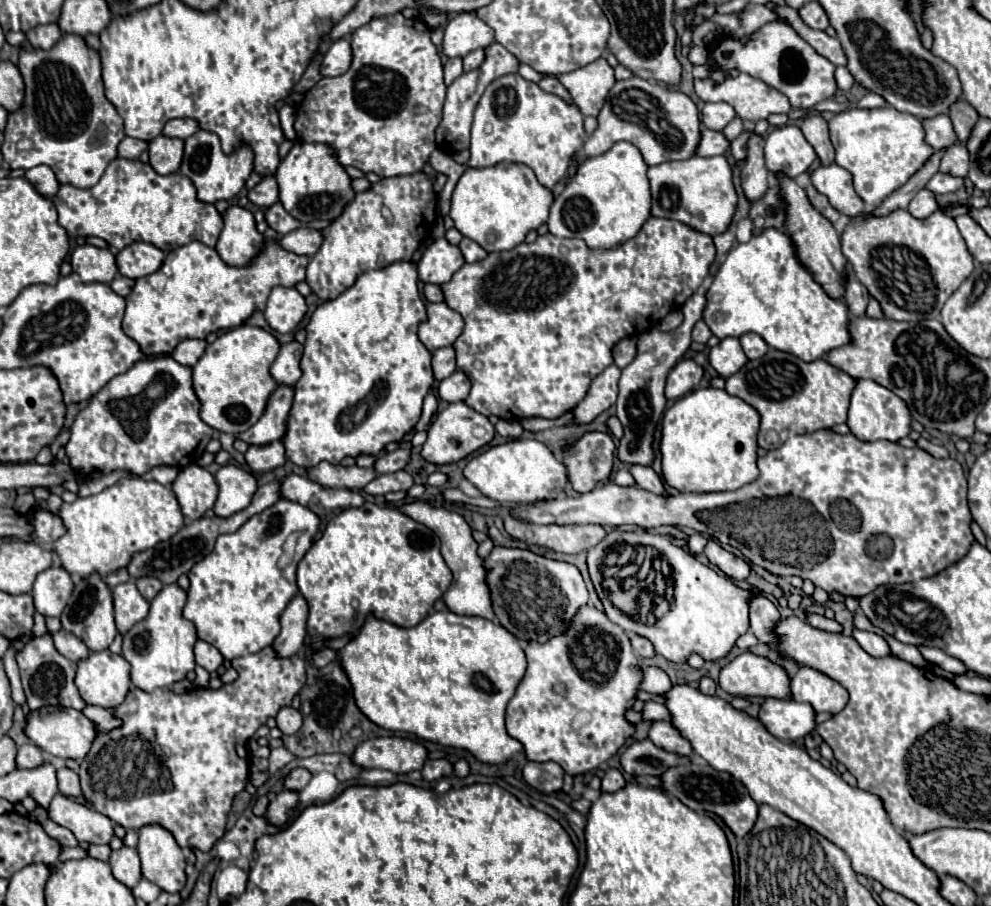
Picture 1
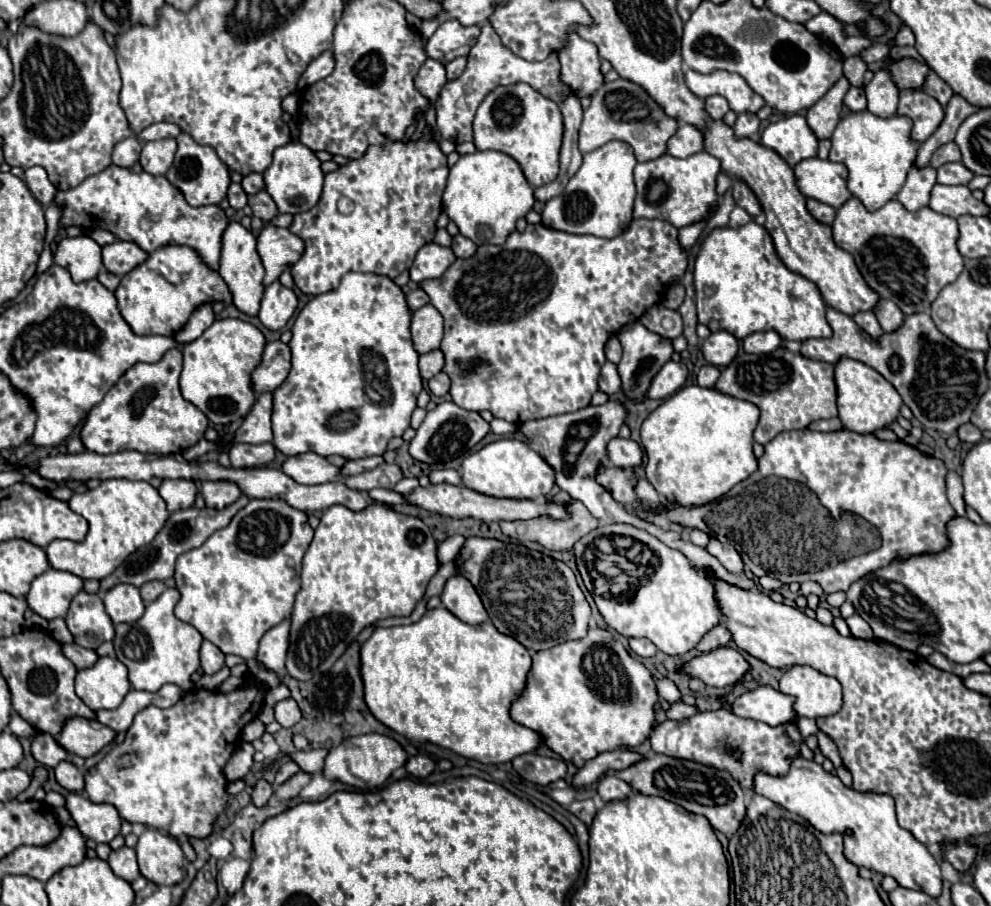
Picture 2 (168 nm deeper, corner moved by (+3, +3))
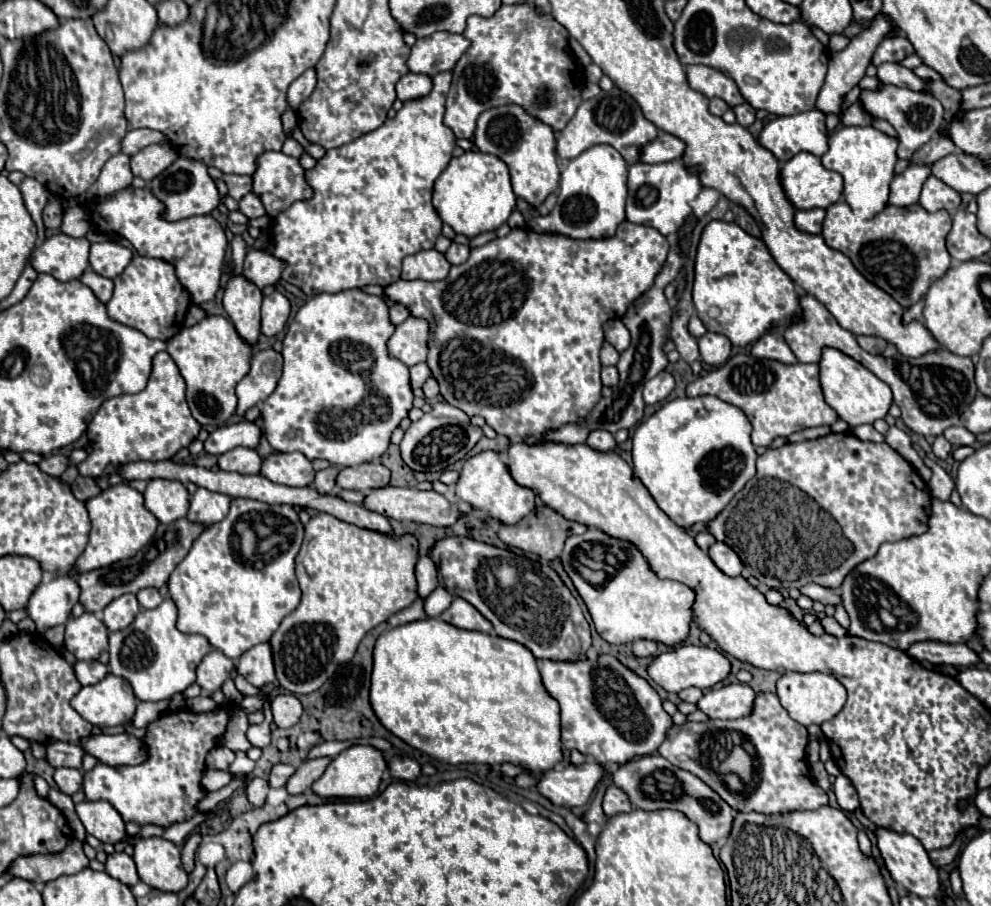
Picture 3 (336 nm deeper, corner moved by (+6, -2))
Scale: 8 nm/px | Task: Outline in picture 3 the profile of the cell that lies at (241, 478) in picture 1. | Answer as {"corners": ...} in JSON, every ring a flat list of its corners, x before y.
{"corners":[[200,489,192,495,190,509,188,509,188,519,190,521,200,521,206,525,218,523,228,515,230,509,230,497,224,497,222,493,212,493,208,489]]}

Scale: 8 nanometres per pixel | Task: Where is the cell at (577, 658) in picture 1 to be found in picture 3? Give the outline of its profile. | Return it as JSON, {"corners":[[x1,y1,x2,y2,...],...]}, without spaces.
{"corners":[[604,653,596,661,538,661,546,693,558,701,562,717,562,747,578,749,602,765,626,763,630,759,654,753,672,725,662,709,662,699,654,687,622,665,616,657]]}

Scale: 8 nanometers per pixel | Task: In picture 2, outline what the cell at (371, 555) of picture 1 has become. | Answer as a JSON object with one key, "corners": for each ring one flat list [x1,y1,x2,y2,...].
{"corners":[[375,504,361,512,345,506,327,508,303,556,301,590,291,614,287,674,307,682,327,672,365,626,389,616,409,616,437,568,437,542,419,518]]}

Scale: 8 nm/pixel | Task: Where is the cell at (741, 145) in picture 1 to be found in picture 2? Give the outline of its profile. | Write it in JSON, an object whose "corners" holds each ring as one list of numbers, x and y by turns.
{"corners":[[743,112,743,114,739,114,739,118,737,118,735,126,733,126,735,136,737,136,737,138,751,138,751,136,757,134,759,124,761,124,761,120,757,118,757,114]]}

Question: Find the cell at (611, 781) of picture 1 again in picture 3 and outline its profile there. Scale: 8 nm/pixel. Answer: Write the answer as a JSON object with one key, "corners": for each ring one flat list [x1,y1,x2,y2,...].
{"corners":[[608,785,606,793,604,793,602,809,608,817,612,817,616,813,628,813,632,809,632,803,630,803,628,795,622,789,618,789,616,785]]}

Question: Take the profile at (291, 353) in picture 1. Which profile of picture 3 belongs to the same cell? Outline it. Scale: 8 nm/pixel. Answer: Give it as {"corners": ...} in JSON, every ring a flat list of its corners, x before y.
{"corners":[[274,349,258,351,252,357,252,369,236,385,238,395,238,415,244,415,246,409,260,405,278,385,282,377,282,355]]}

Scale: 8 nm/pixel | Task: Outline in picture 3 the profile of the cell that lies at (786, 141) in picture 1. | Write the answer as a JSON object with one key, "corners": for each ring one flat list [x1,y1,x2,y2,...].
{"corners":[[816,109,790,117,778,117,762,129,758,141,762,147,772,151,780,163,786,163,802,151,822,157,828,151,824,119,824,113]]}

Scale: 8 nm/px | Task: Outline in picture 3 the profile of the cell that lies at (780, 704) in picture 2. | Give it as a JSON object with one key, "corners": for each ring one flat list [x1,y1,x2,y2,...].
{"corners":[[724,685,710,689,696,703,710,719,740,719,752,713,756,691,750,685]]}

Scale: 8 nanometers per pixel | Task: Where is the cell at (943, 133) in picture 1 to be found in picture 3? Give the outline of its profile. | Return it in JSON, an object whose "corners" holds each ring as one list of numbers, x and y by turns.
{"corners":[[884,85,878,91,862,91,860,103,872,117,886,119,896,129,898,139,900,139,900,145,898,145,900,159,908,159,918,147,928,143,932,139,932,135,940,131,940,125,944,121,942,119,944,109,936,97,932,97,928,93,916,93,910,89,902,89,896,85]]}

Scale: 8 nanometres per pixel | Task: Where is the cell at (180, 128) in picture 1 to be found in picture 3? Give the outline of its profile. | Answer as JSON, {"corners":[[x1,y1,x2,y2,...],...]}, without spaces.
{"corners":[[132,129,128,131,128,135,122,141,122,153,128,155,136,155,140,149,154,145,154,143,164,143,166,137,160,131,154,129]]}

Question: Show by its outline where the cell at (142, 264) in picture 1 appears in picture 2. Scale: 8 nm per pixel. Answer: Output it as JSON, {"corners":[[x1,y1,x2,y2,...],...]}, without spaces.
{"corners":[[117,240,113,244,103,246,103,266,117,276,125,276,135,266,145,262,147,252,141,250,135,242,123,242]]}

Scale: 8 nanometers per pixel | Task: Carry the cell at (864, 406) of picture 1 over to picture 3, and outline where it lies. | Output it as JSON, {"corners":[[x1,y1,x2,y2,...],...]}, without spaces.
{"corners":[[824,349,818,365,824,399,838,413,838,417,848,423,848,431,854,431,858,425,874,423,876,419,884,419,888,415,888,409,892,405,892,391,864,365,836,349]]}

